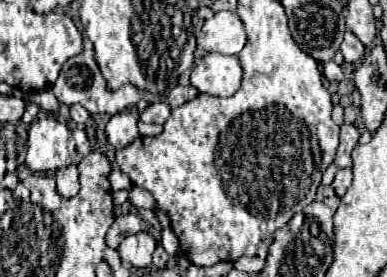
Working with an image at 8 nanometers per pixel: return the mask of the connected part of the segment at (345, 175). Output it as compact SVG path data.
M350 168L338 170L338 174L336 174L334 182L332 182L332 188L336 190L336 194L338 194L338 196L344 196L346 190L350 188L350 184L352 184L352 170L350 170Z

